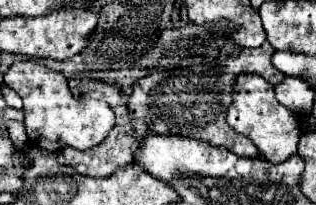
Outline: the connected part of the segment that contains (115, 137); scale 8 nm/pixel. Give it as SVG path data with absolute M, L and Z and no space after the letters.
M109 84L109 106L115 112L115 126L111 128L109 136L103 140L103 148L91 148L87 152L79 152L75 148L63 148L57 152L57 162L63 166L75 168L83 176L91 178L109 178L117 168L125 168L127 164L133 162L133 126L131 126L131 116L127 110L127 96L113 84Z

